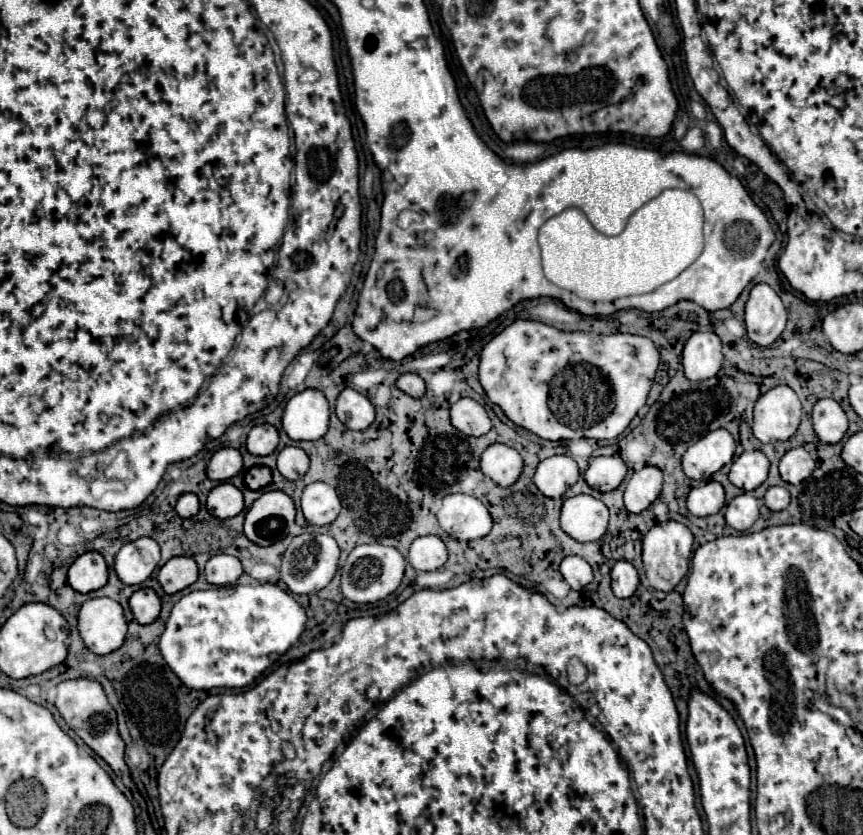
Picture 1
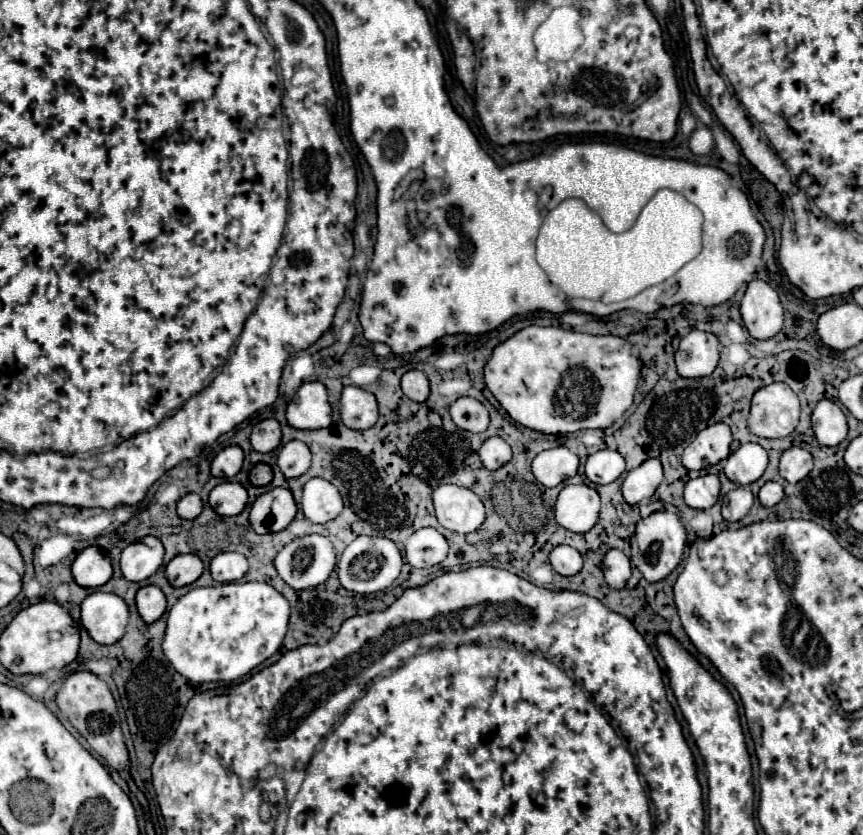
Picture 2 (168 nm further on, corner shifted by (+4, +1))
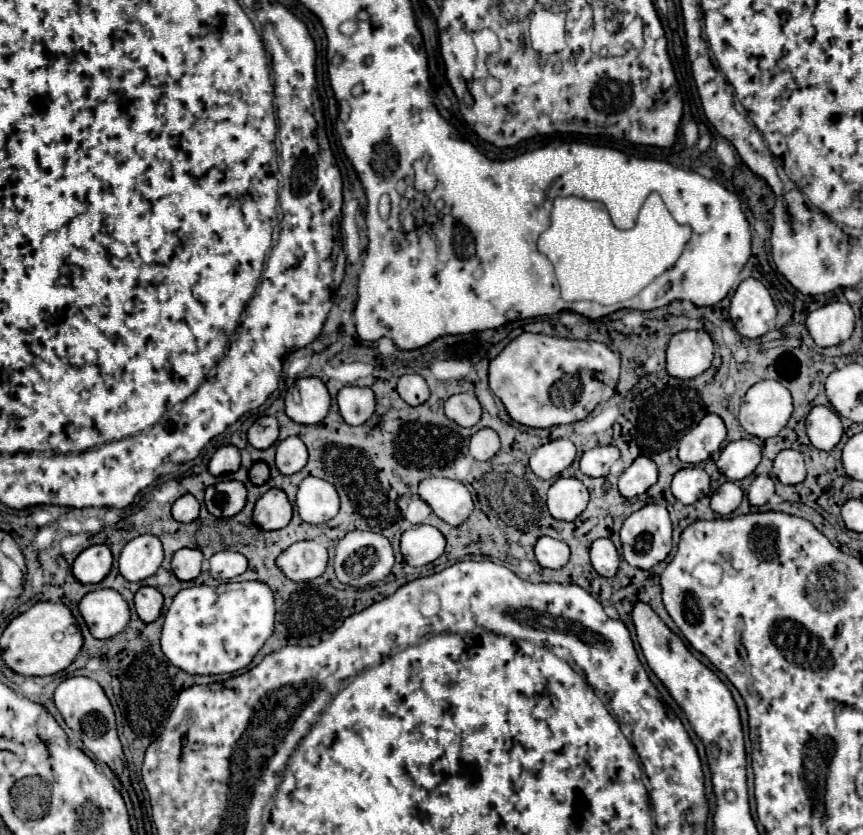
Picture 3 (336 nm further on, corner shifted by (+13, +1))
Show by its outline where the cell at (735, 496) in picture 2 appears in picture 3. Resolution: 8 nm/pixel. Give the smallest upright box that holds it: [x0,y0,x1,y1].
[712,482,742,516]

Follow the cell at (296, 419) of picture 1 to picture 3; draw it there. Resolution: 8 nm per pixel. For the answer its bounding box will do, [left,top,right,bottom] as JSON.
[286,378,330,424]

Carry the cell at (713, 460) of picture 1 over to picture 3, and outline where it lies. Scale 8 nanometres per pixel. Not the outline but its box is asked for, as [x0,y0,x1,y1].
[678,414,726,464]

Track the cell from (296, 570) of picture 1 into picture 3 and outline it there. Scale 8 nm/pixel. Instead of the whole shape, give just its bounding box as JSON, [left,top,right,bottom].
[276,540,328,582]

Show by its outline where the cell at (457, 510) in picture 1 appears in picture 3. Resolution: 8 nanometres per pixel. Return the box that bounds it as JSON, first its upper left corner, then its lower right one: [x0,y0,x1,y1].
[418,478,474,526]

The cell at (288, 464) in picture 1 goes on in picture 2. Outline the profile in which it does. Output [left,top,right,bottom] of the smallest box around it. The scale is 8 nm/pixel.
[277,440,311,478]

